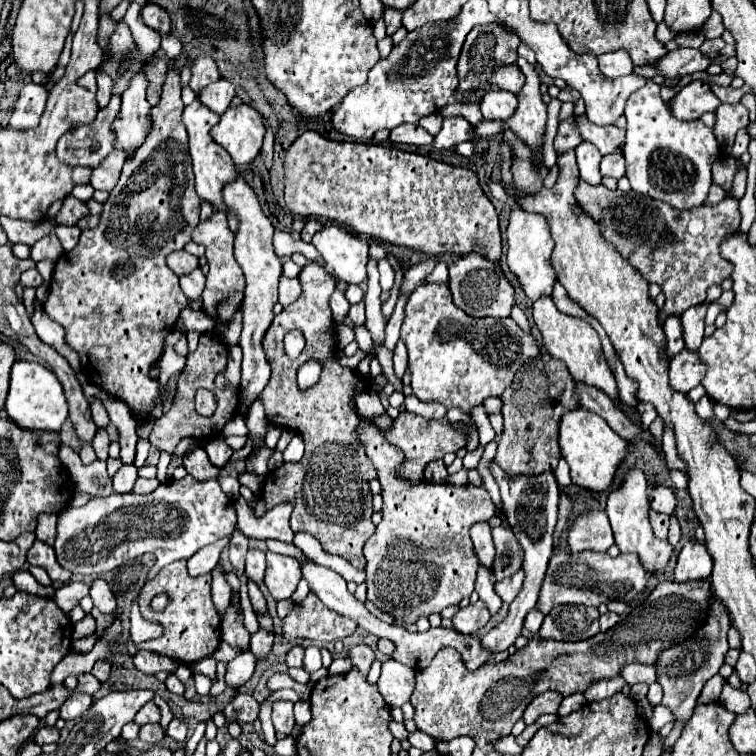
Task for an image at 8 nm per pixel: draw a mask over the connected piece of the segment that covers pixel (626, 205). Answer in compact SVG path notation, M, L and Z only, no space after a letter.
M583 180L579 182L575 196L579 206L601 226L603 236L617 246L621 256L639 270L647 282L661 286L667 298L665 306L659 310L661 326L669 316L679 316L687 308L703 304L705 290L731 276L733 266L721 258L719 244L729 232L739 228L739 200L725 198L715 206L703 204L703 208L683 212L633 190L607 190L603 184L591 186Z

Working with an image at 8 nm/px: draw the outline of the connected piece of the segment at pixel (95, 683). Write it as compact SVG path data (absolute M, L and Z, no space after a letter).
M85 672L83 676L79 676L79 684L77 684L75 692L85 692L85 694L93 696L99 688L101 688L101 682L95 676L91 676L89 672Z

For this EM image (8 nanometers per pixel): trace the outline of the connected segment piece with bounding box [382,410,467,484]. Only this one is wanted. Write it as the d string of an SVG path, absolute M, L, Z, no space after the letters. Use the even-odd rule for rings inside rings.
M402 410L401 413L403 414L393 420L391 430L382 430L382 432L387 441L403 450L403 454L405 454L403 480L407 480L411 484L419 484L419 482L423 482L423 472L429 462L443 458L447 452L457 452L459 448L465 448L467 434L455 430L449 420L427 420L427 418L411 414L407 410Z

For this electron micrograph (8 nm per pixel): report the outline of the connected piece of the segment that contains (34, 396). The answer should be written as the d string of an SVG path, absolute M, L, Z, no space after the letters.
M15 362L11 368L11 388L5 402L7 416L23 430L59 430L69 416L63 386L57 376L39 362Z

